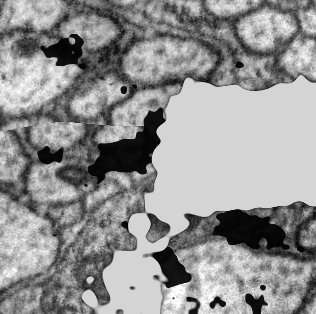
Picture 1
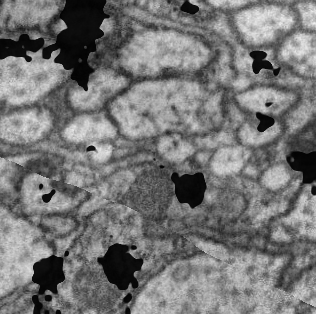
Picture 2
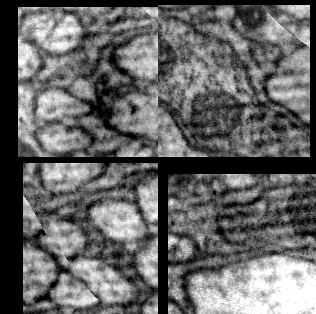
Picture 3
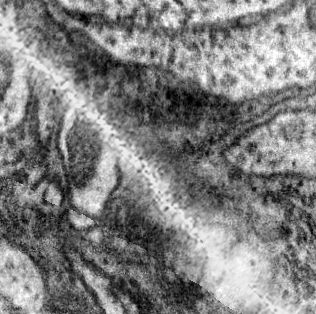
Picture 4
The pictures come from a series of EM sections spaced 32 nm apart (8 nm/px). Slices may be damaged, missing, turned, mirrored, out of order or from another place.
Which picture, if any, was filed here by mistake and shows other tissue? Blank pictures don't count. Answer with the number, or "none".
4

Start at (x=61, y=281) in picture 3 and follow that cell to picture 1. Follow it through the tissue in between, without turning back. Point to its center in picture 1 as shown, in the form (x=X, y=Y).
(x=129, y=132)

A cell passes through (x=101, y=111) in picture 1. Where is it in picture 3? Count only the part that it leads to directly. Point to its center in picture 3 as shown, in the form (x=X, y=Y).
(x=107, y=285)

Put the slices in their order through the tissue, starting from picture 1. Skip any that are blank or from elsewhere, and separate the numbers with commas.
1, 2, 3

